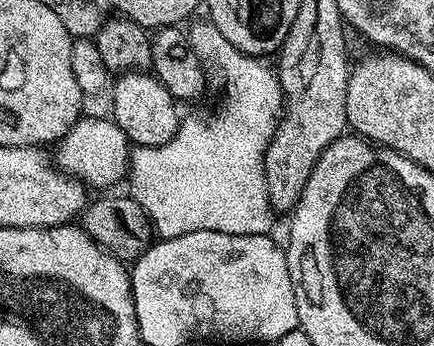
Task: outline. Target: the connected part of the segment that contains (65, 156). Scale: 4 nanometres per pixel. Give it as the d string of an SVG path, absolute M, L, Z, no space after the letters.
M87 116L77 120L75 126L55 145L54 163L60 171L76 177L89 189L115 189L112 187L128 175L130 141L112 119L95 120L94 117Z

